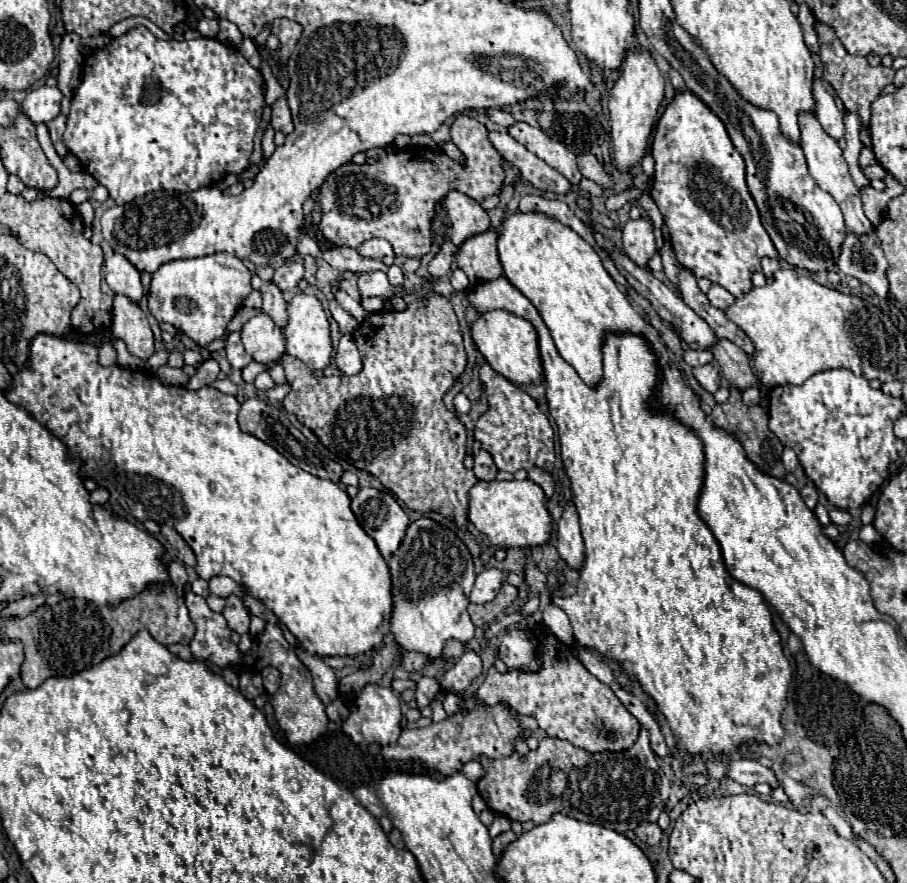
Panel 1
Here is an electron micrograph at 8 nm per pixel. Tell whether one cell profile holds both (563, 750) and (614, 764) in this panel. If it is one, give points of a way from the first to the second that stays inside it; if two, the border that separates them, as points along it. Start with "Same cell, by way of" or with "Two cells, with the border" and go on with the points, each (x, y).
Same cell, by way of (589, 759)

